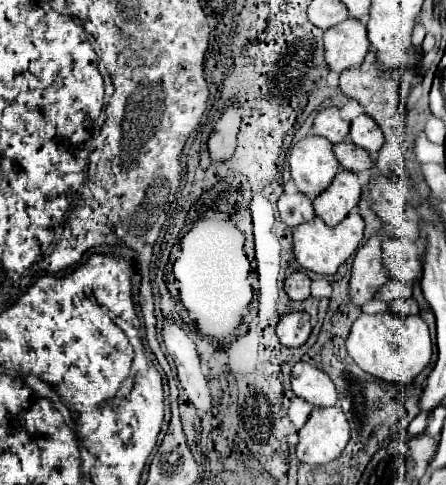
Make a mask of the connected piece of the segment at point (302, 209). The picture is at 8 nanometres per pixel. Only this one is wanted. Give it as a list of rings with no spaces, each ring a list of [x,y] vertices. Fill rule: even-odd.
[[[284,192],[278,200],[278,210],[280,210],[280,218],[288,228],[300,226],[304,222],[310,222],[314,218],[314,208],[312,208],[312,200],[302,196],[300,192],[288,194]]]

